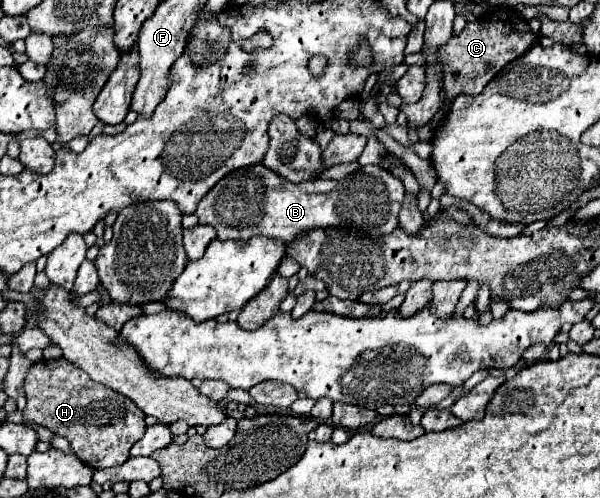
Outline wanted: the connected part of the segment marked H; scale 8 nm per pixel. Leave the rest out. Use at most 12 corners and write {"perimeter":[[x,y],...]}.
{"perimeter":[[67,359],[33,363],[23,417],[93,469],[143,437],[131,399]]}

